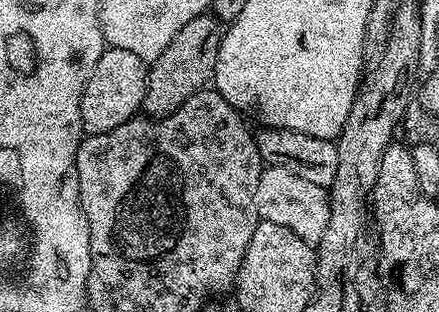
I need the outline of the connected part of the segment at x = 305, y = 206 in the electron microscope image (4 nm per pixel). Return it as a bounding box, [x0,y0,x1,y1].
[255,166,331,245]

